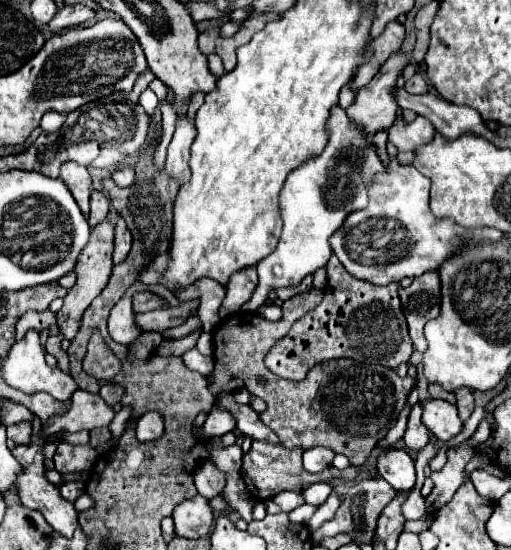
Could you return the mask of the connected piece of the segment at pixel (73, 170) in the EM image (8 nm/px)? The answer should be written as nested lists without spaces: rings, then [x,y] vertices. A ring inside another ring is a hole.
[[[66,162],[60,170],[60,178],[70,188],[72,196],[76,198],[76,202],[82,210],[82,214],[88,216],[88,208],[90,208],[88,200],[90,200],[90,194],[92,194],[92,180],[90,180],[86,166],[80,166],[76,162]]]

